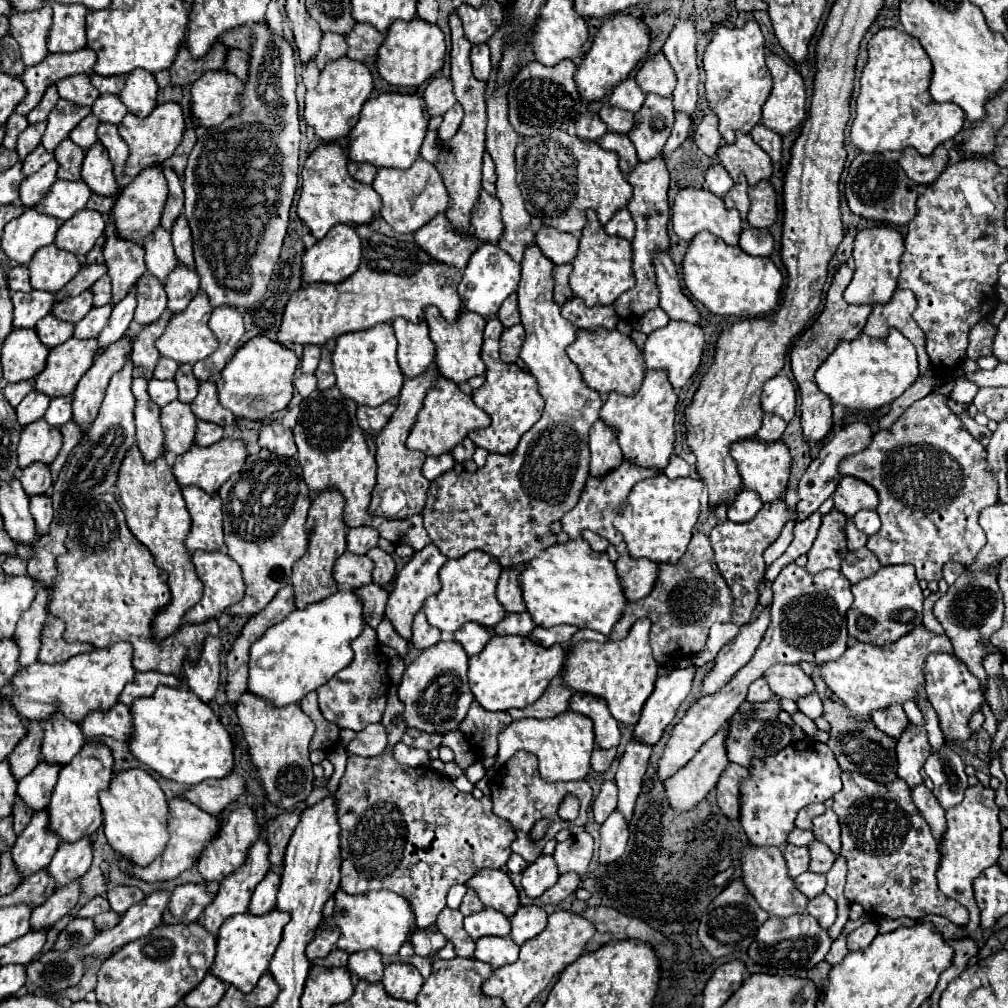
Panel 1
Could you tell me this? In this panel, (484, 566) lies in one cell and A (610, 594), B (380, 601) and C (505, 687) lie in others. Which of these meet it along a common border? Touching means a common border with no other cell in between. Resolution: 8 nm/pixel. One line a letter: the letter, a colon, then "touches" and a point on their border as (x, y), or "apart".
A: touches (533, 621)
B: apart
C: touches (490, 628)

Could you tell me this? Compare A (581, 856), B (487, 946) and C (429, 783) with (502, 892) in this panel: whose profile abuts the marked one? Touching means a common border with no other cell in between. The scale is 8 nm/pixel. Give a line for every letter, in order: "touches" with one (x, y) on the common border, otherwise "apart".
A: apart
B: apart
C: touches (480, 869)

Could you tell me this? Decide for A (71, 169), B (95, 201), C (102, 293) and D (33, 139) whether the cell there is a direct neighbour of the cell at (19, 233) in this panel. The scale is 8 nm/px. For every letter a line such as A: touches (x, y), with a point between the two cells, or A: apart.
A: apart
B: apart
C: apart
D: apart

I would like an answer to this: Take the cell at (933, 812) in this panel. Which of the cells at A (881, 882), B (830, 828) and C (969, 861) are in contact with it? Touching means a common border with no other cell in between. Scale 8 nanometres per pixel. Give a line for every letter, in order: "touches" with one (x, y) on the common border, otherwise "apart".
A: touches (923, 818)
B: apart
C: touches (945, 828)

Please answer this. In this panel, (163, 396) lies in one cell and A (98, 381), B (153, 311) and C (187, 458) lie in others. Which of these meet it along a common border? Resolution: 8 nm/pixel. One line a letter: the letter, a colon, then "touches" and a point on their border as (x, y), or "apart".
A: apart
B: apart
C: apart

